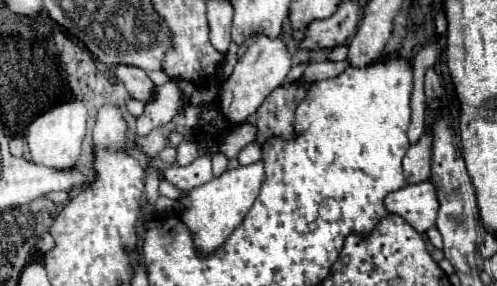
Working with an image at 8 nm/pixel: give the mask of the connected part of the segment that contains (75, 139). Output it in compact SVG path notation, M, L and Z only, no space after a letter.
M69 98L65 104L59 104L57 108L51 108L49 112L41 114L37 120L33 120L33 124L25 132L31 160L35 164L55 170L73 168L81 154L81 144L85 138L85 122L87 122L87 110L75 98Z

